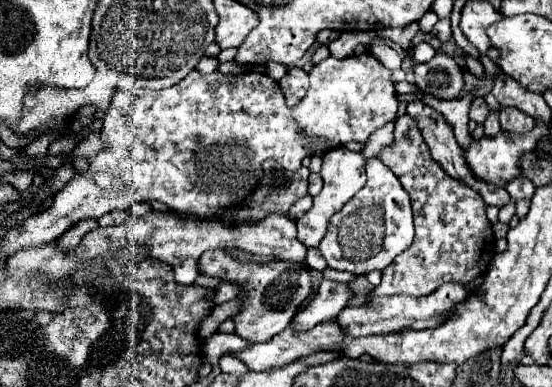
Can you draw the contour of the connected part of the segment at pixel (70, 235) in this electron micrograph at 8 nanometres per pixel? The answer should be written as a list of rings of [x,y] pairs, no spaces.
[[[84,219],[84,221],[78,221],[76,225],[72,225],[60,239],[58,239],[58,245],[68,249],[68,247],[76,247],[80,243],[80,239],[84,237],[84,233],[92,231],[98,227],[98,221],[96,219]]]

